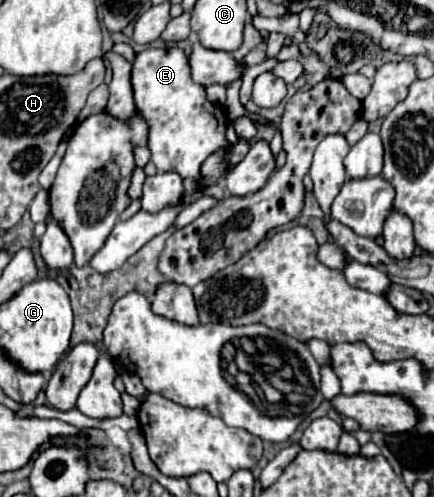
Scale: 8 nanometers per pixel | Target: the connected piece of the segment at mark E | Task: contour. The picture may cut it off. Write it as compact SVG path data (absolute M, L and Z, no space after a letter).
M179 47L145 49L133 61L131 73L135 107L149 123L149 151L157 171L175 171L183 179L203 179L201 163L219 149L225 149L225 161L231 157L225 129L229 117L225 109L215 107L205 97L205 87L191 79L187 55Z

